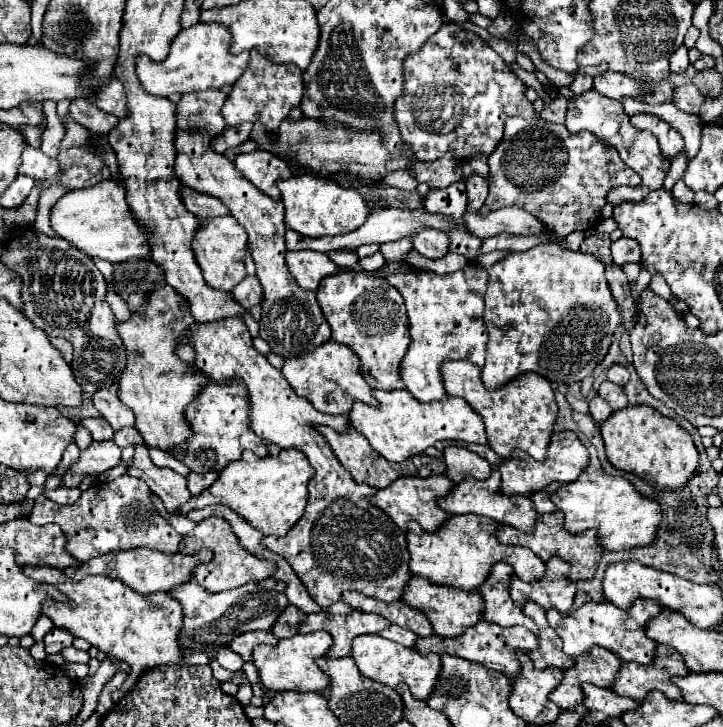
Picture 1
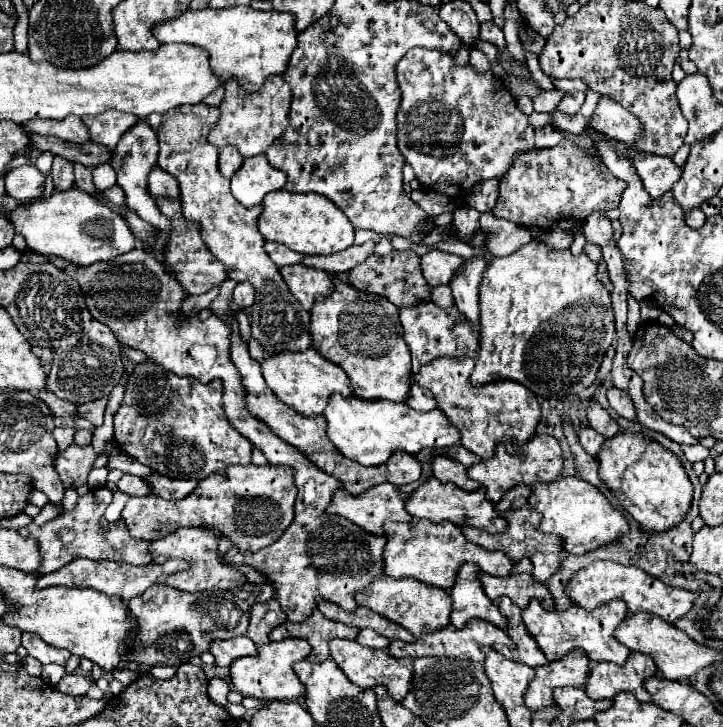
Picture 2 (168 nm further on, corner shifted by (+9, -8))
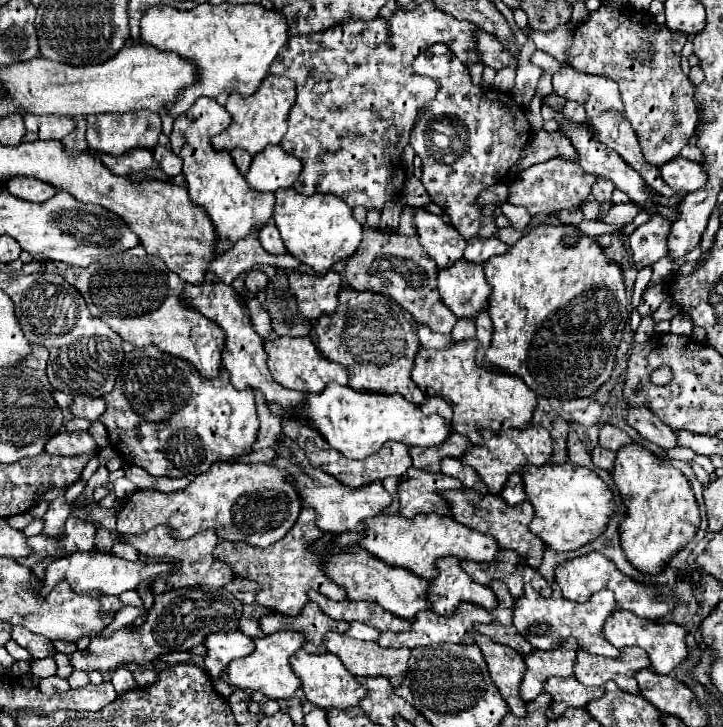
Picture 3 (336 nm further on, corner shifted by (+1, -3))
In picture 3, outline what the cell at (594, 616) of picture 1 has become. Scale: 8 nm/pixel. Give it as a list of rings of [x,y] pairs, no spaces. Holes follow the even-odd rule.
[[[531,584],[525,586],[525,594],[515,604],[515,618],[513,624],[537,650],[557,650],[561,646],[561,640],[567,640],[573,636],[579,642],[579,648],[589,654],[599,654],[607,658],[619,658],[619,648],[605,642],[603,636],[603,624],[605,620],[617,610],[615,606],[615,594],[611,590],[597,592],[589,602],[571,602],[561,596],[557,598],[543,598]]]

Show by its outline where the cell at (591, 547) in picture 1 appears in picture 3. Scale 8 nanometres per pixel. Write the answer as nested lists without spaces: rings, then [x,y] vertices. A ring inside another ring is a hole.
[[[449,490],[449,494],[445,494],[445,498],[449,498],[449,506],[453,506],[453,518],[457,522],[493,536],[503,548],[515,550],[519,556],[527,556],[529,566],[533,566],[533,568],[541,566],[543,552],[547,546],[537,534],[533,534],[529,530],[529,522],[533,520],[531,502],[525,500],[517,506],[509,506],[509,504],[505,504],[505,500],[501,496],[493,496],[493,494],[479,496],[473,490]]]

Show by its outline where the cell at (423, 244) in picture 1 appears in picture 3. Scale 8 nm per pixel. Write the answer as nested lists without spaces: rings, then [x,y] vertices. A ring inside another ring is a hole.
[[[459,258],[451,266],[439,268],[437,284],[441,300],[457,318],[475,318],[479,310],[487,308],[491,290],[483,274],[483,264]]]

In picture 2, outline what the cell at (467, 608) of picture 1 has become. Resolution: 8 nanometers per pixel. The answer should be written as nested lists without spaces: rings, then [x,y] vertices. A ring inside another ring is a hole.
[[[381,577],[375,579],[369,587],[357,591],[355,595],[359,607],[367,607],[389,621],[405,627],[415,637],[421,637],[421,633],[437,631],[445,625],[449,625],[451,615],[451,599],[447,591],[439,587],[429,587],[427,583],[419,583],[417,579],[393,579],[393,577]]]

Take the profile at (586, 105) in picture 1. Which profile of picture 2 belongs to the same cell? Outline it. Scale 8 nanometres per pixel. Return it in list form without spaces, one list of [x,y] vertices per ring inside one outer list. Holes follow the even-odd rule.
[[[629,149],[629,157],[633,159],[633,165],[653,199],[661,199],[661,195],[671,191],[671,187],[681,177],[681,167],[677,167],[671,157],[643,155],[633,149]]]

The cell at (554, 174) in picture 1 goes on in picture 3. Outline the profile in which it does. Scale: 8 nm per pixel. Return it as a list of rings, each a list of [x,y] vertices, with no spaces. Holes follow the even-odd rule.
[[[551,158],[549,162],[531,166],[523,170],[511,184],[509,184],[509,198],[507,202],[515,206],[525,206],[533,216],[535,214],[551,214],[561,210],[573,210],[583,204],[583,200],[591,194],[591,186],[595,178],[585,174],[579,162],[565,160],[565,158]]]

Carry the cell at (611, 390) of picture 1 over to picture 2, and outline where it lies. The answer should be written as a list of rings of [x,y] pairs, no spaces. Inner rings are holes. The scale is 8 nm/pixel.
[[[591,401],[587,407],[587,425],[593,427],[605,439],[611,439],[619,433],[619,425],[609,417],[609,413],[597,401]]]

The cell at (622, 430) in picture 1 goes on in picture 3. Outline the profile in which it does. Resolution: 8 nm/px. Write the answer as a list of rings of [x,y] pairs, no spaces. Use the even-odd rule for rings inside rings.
[[[629,444],[617,450],[611,476],[619,496],[627,504],[627,518],[621,522],[621,546],[625,546],[629,562],[645,574],[661,570],[661,566],[681,550],[699,528],[699,506],[691,482],[681,470],[639,444]]]

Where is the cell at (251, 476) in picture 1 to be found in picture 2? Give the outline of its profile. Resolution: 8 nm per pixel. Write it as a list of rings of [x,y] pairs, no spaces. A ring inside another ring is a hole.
[[[233,465],[225,473],[209,475],[181,501],[165,501],[157,495],[131,497],[121,513],[135,539],[151,541],[173,533],[179,527],[211,527],[227,537],[241,551],[259,551],[275,543],[293,521],[295,505],[293,471],[279,465]]]

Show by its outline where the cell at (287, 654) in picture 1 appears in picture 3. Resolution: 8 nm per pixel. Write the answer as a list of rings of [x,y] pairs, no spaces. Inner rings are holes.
[[[289,630],[289,632],[277,632],[277,634],[271,634],[271,636],[257,638],[253,642],[255,642],[253,654],[229,662],[227,682],[233,688],[241,688],[241,690],[249,690],[249,692],[259,690],[263,696],[273,698],[273,700],[289,700],[301,688],[299,676],[291,670],[289,658],[303,646],[303,642],[305,642],[303,634]]]

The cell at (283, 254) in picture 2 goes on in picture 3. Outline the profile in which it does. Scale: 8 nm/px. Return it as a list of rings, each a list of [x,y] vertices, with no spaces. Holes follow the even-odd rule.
[[[269,222],[269,226],[265,226],[265,230],[261,230],[259,242],[269,254],[287,254],[285,246],[281,242],[281,236],[277,234],[277,228],[273,226],[273,222]]]

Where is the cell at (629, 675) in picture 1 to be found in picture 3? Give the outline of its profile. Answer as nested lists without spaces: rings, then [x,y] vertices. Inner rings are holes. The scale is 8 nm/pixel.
[[[623,648],[619,658],[593,656],[579,650],[575,678],[587,688],[593,688],[593,686],[603,688],[609,680],[615,680],[621,690],[639,694],[639,684],[635,680],[635,674],[649,666],[651,666],[651,660],[647,652],[641,648]]]

